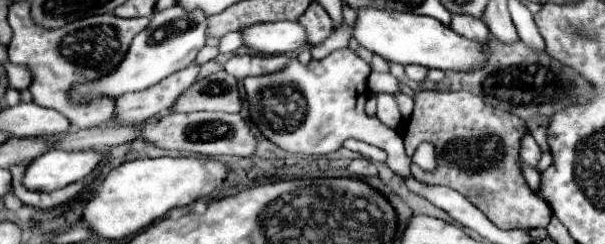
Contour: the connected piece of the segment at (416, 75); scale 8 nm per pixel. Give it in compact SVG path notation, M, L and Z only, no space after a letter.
M407 65L407 67L405 67L407 77L413 81L425 81L425 77L427 77L429 71L431 71L431 69L429 69L429 67L423 67L423 65L421 65L419 69L417 69L417 65Z

